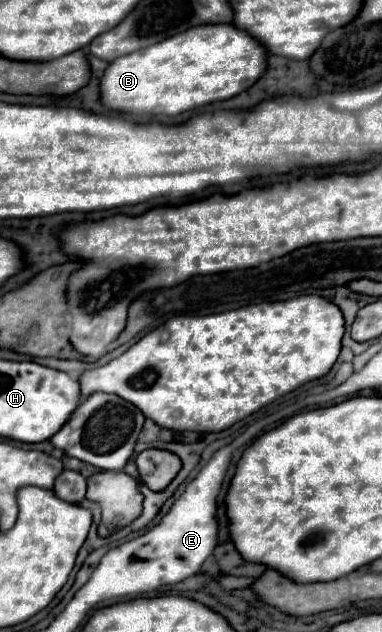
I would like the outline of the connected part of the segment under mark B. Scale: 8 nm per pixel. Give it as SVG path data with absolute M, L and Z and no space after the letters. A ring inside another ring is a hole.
M233 25L191 27L163 43L115 59L101 79L101 103L133 115L179 115L249 89L265 73L265 59L263 47Z

